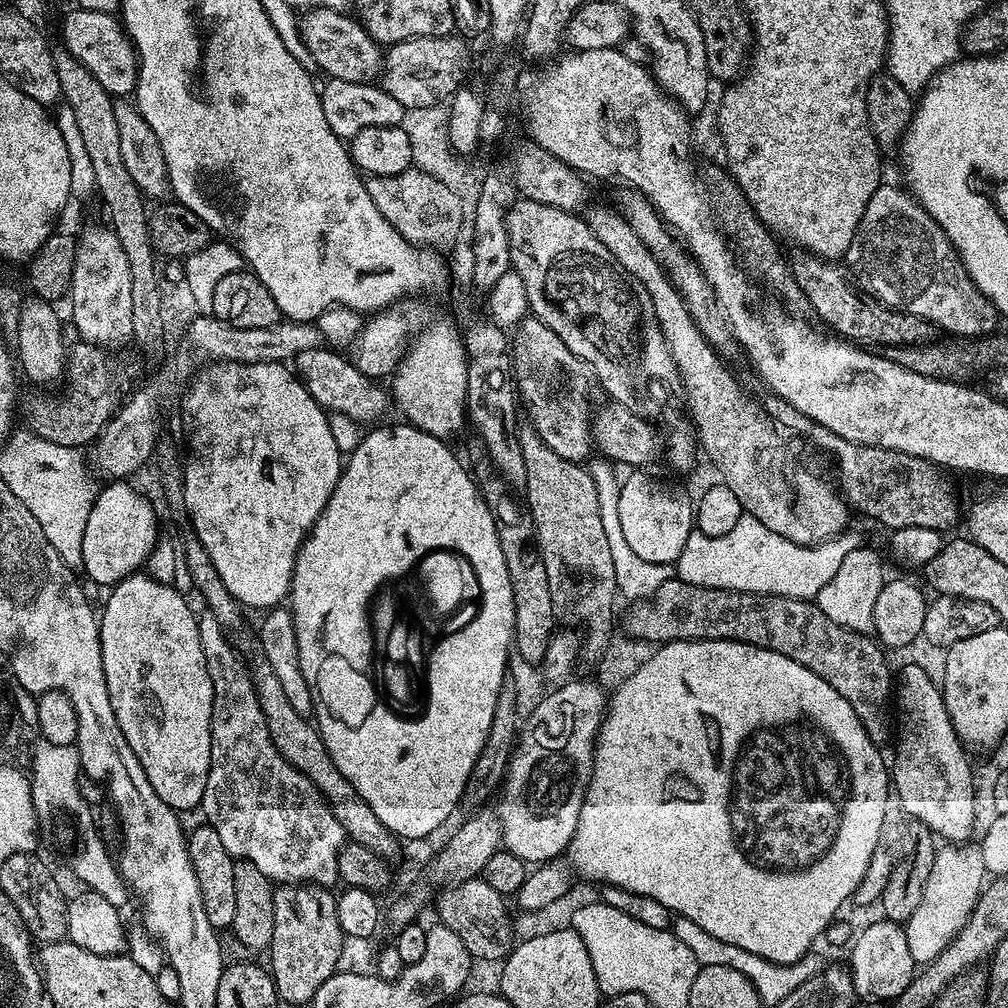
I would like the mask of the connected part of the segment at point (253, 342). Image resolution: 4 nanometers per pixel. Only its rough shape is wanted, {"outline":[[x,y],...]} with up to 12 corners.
{"outline":[[193,315],[208,362],[291,361],[325,343],[315,323],[265,328]]}

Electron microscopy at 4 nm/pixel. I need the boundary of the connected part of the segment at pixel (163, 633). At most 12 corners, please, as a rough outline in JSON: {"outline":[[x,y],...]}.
{"outline":[[179,587],[99,613],[114,718],[150,786],[201,807],[214,690]]}

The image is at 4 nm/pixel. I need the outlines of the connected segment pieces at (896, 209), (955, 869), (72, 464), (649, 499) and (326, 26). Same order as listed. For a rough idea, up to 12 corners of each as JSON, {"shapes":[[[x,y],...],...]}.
{"shapes":[[[881,183],[846,257],[855,283],[941,333],[996,307],[911,192]],[[979,847],[937,851],[903,925],[929,964],[966,926],[986,883]],[[40,437],[18,498],[73,570],[98,484],[79,448]],[[642,470],[621,483],[630,550],[673,565],[694,531],[693,499]],[[309,8],[300,37],[325,77],[371,84],[382,48],[345,11]]]}

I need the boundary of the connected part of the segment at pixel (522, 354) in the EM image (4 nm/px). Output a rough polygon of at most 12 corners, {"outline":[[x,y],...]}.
{"outline":[[531,314],[510,340],[512,379],[542,442],[594,452],[594,380]]}

